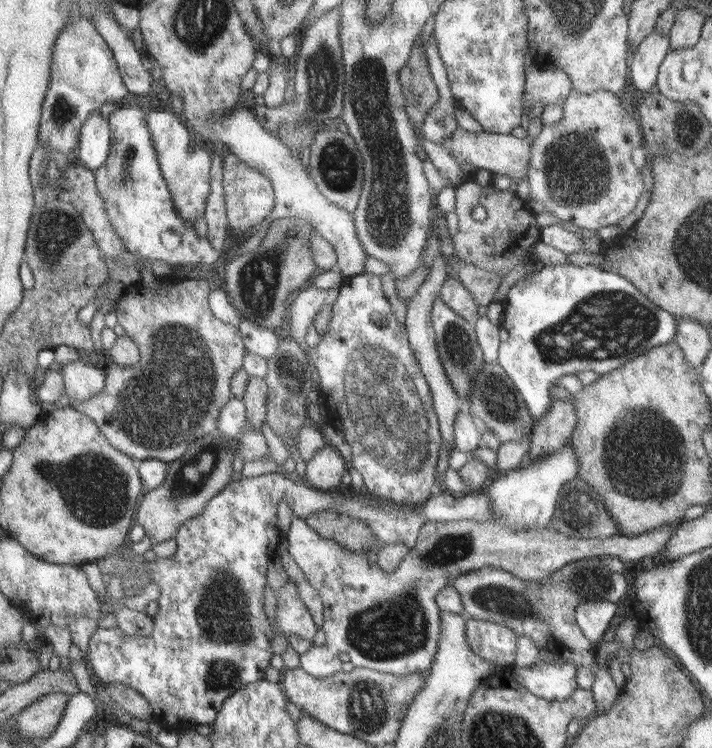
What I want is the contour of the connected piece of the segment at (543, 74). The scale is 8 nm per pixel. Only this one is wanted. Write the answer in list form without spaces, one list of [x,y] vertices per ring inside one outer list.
[[[532,63],[527,69],[523,106],[532,108],[539,101],[545,105],[564,104],[571,91],[570,77],[563,70],[540,69]]]

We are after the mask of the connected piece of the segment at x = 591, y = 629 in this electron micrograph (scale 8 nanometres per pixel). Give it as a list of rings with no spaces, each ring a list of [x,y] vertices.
[[[604,599],[583,600],[576,607],[576,625],[591,640],[595,650],[598,647],[597,642],[603,638],[604,632],[609,628],[610,621],[614,618],[616,610],[618,610],[616,603]]]

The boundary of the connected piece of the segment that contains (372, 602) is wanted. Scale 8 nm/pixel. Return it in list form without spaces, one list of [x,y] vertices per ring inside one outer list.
[[[294,515],[288,533],[288,552],[301,568],[305,578],[318,590],[323,606],[324,631],[326,640],[323,647],[312,645],[299,659],[299,667],[316,678],[332,676],[340,670],[339,656],[346,652],[350,662],[355,667],[376,669],[378,672],[392,673],[394,676],[404,676],[430,670],[435,662],[435,655],[439,650],[441,640],[440,617],[442,612],[436,604],[436,593],[442,590],[455,576],[485,566],[502,568],[504,572],[511,572],[520,580],[543,580],[556,569],[564,568],[575,560],[586,559],[588,556],[601,558],[602,556],[618,556],[620,560],[639,560],[646,556],[655,556],[663,549],[669,536],[686,521],[682,517],[678,522],[665,524],[654,531],[641,535],[626,536],[617,534],[608,538],[584,538],[583,536],[569,536],[567,531],[549,527],[538,529],[506,528],[498,523],[476,522],[475,520],[453,520],[452,522],[424,523],[419,530],[416,544],[410,548],[405,559],[392,572],[384,572],[377,563],[370,563],[366,554],[358,554],[342,547],[332,538],[320,536],[307,524],[304,518]]]

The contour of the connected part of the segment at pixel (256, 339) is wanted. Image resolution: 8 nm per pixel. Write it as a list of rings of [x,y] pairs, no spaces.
[[[243,317],[240,321],[240,332],[246,342],[247,353],[256,354],[266,360],[275,357],[279,346],[277,333]]]

